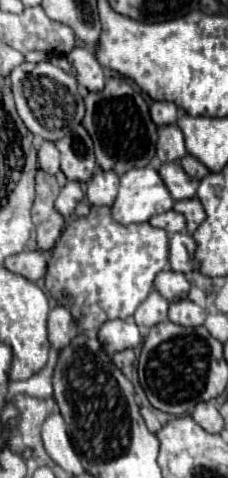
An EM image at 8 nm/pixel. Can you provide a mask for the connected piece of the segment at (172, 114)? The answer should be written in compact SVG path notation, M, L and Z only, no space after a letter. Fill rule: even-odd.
M154 102L150 106L150 116L152 116L156 126L174 124L176 122L176 114L178 114L178 106L174 102Z

